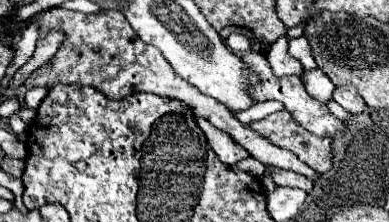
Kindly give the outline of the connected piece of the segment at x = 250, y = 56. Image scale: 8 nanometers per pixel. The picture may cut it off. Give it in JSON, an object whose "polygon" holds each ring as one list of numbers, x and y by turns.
{"polygon":[[251,50,251,52,239,52,237,56,241,56,245,62,249,62,249,68,251,68,253,74,259,78,259,84,253,88,253,98,257,98,257,102,263,102,263,100,279,100,279,102,285,106,285,110,287,110,305,130,309,130,311,134,317,134,317,136,331,136,331,138,333,138,333,136,343,136,343,134,347,132,345,122,341,122,339,118,335,118,325,104,313,100,313,98,307,94,307,90,305,90,305,86,303,86,303,82,301,82,299,76,275,78,273,72,271,72,269,62,265,60,265,56,259,54,259,52,255,52,255,50]]}

